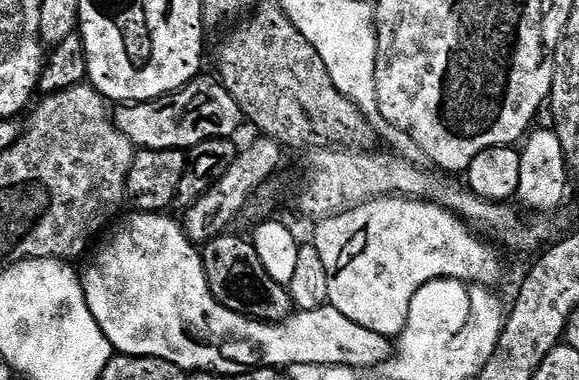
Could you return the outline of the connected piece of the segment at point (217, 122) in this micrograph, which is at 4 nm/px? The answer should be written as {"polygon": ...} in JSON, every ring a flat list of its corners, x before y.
{"polygon":[[197,79,190,82,184,89,170,96,160,98,166,107,152,107,152,101,140,104,132,103,121,113,115,114,114,120,125,133,133,146,140,149,193,149,203,141,219,141,232,139,242,124,242,114,238,103,231,98,219,80,204,81]]}

